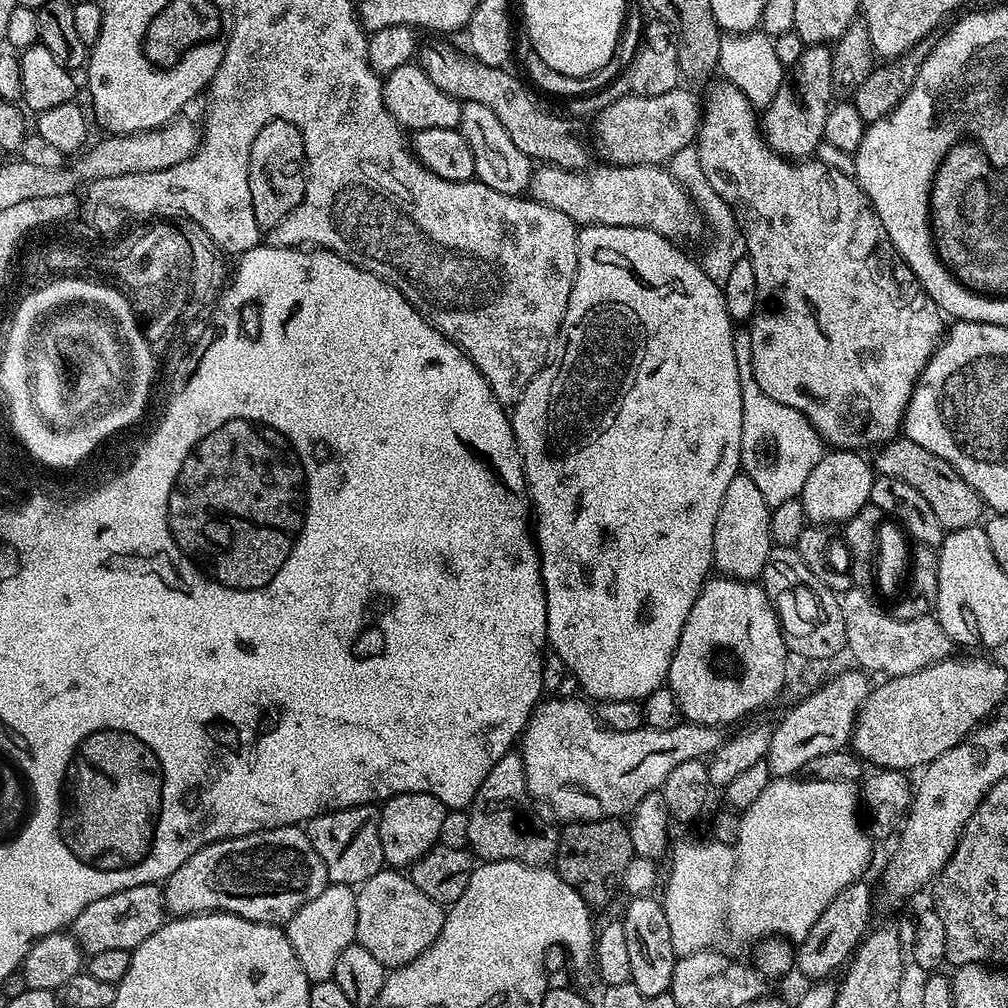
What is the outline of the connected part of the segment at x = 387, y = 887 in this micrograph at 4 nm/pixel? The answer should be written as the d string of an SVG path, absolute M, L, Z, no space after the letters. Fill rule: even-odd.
M382 870L374 874L356 892L358 922L355 943L360 944L385 969L395 970L414 962L442 934L445 909L434 898L422 894L418 886L403 871Z

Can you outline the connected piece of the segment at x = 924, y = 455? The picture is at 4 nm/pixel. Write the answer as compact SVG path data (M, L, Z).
M897 438L889 440L877 452L880 453L874 459L875 471L881 476L902 478L902 482L914 486L914 490L930 502L934 515L946 530L970 528L981 519L982 501L978 493L965 482L962 474L958 474L958 470L954 470L954 466L950 466L950 462L938 458L938 454L930 454L926 446L918 446L918 442L907 438Z

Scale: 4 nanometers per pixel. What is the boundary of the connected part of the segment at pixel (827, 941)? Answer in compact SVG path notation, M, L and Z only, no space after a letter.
M857 882L846 886L826 910L818 917L818 922L810 926L810 934L806 934L804 940L799 941L794 952L794 968L798 973L808 979L808 982L824 982L835 968L843 969L852 958L853 952L859 947L860 941L864 939L869 931L872 920L872 892L864 885Z

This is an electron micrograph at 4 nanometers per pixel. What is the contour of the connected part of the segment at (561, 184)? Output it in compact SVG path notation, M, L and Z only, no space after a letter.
M540 164L532 173L528 192L538 203L562 210L577 226L597 224L654 230L654 234L662 234L673 242L696 240L706 232L704 218L694 200L667 167L658 164L603 167L573 170Z

